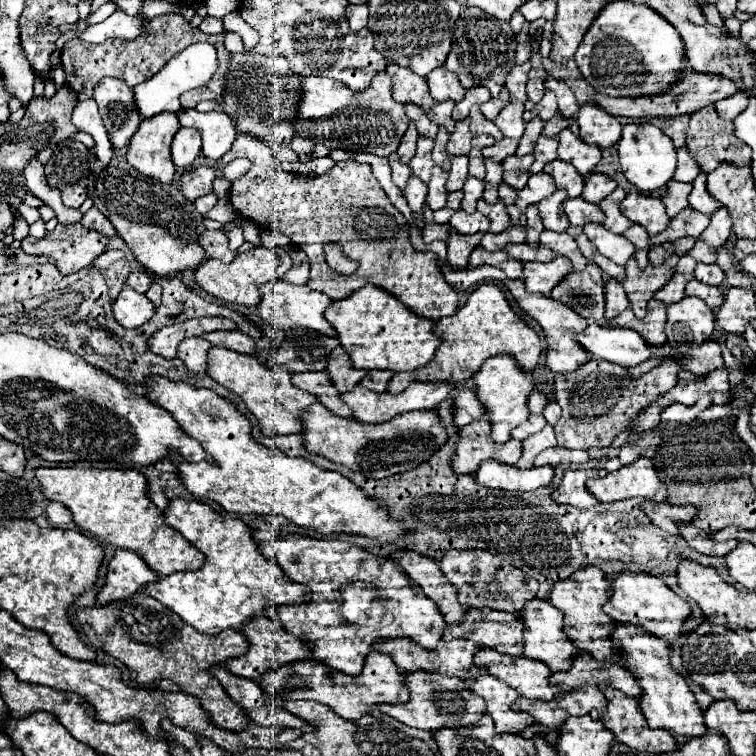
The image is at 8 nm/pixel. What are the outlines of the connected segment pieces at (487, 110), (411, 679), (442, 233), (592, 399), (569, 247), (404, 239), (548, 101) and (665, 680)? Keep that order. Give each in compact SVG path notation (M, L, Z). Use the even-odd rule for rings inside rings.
M503 86L503 90L501 90L501 94L499 94L499 98L491 98L489 102L485 102L485 104L481 104L481 112L483 114L487 114L489 116L489 120L493 120L503 108L505 108L505 104L509 102L509 90Z
M415 670L405 674L405 686L409 688L409 702L403 704L379 704L377 708L403 722L411 728L423 728L423 730L439 730L439 728L459 728L459 726L471 726L475 720L479 720L485 712L485 702L475 696L471 690L467 690L465 682L455 676L443 676L437 672L427 670Z
M425 206L425 222L427 222L427 226L423 228L423 232L421 232L421 236L423 236L423 242L433 242L433 240L445 240L447 238L447 232L451 230L449 226L439 226L437 222L433 222L433 218L431 218L431 210Z
M665 356L653 370L633 382L627 376L625 368L619 368L607 360L589 360L577 372L571 372L567 376L557 374L553 392L555 402L563 410L559 422L555 424L559 446L585 450L591 446L611 446L615 436L629 426L639 410L651 406L661 394L669 392L677 384L679 370L683 370L681 360Z
M543 230L541 232L541 244L547 244L559 256L567 256L573 262L573 270L583 270L587 264L585 256L579 252L573 236L569 236L567 232Z
M265 142L257 144L257 160L247 174L233 180L230 202L243 218L249 218L263 228L275 228L283 232L295 248L309 256L311 276L307 286L327 294L331 300L339 300L351 296L361 286L371 282L395 294L409 310L429 320L451 316L457 310L457 290L445 280L437 254L419 252L413 248L407 220L389 202L371 170L371 164L361 164L351 158L335 162L327 174L303 176L285 172L281 168L273 170L274 160ZM328 241L341 246L343 254L359 264L353 274L341 276L329 270L329 264L323 256L323 247Z
M551 90L545 92L545 96L541 98L541 102L525 102L525 120L533 120L533 118L541 118L541 120L551 120L557 114L557 100L555 94Z
M615 624L611 634L611 644L615 646L617 654L623 656L625 668L637 678L643 694L637 698L639 708L651 728L673 730L673 734L681 736L701 736L707 732L703 714L693 698L683 676L679 676L669 664L669 642L665 638L657 638L635 624Z

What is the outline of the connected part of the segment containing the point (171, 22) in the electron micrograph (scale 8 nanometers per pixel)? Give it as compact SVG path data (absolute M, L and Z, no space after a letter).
M161 14L161 16L155 16L153 20L149 20L149 32L145 30L135 40L115 38L115 40L105 40L103 44L89 44L89 42L83 42L83 40L75 38L75 40L69 40L61 50L61 64L63 64L63 72L65 72L65 84L75 92L77 104L79 104L83 100L93 98L95 84L105 76L119 76L127 84L137 86L143 80L149 80L167 60L171 60L171 56L181 52L185 46L189 46L193 42L209 42L219 52L219 78L213 78L203 88L195 88L195 92L189 92L189 102L185 102L183 108L195 108L195 104L201 102L201 100L219 100L219 98L225 96L227 70L229 70L229 64L233 60L233 54L229 50L225 50L225 46L223 46L225 36L227 36L227 32L205 34L199 28L193 28L183 18L183 14Z

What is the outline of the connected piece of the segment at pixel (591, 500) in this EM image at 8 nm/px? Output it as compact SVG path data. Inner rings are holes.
M565 470L561 486L553 492L553 500L561 504L569 504L575 508L593 508L599 500L587 490L585 482L589 478L589 470Z

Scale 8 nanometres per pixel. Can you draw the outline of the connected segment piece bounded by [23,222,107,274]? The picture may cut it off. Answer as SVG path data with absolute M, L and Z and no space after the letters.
M75 222L69 226L57 224L57 228L43 238L27 236L23 240L23 250L27 254L51 258L61 274L73 274L89 266L105 250L105 244L107 238L103 234Z

